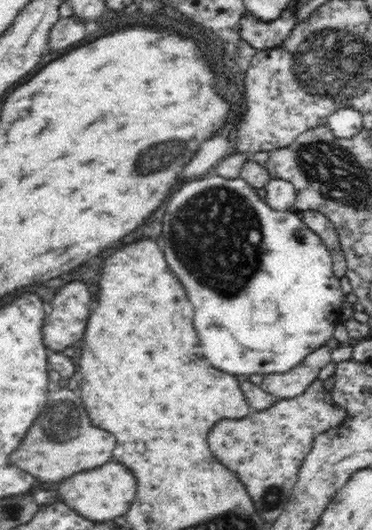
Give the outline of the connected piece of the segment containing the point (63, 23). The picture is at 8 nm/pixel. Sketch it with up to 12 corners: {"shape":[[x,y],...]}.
{"shape":[[59,18],[49,33],[47,51],[59,52],[89,33],[87,23]]}

